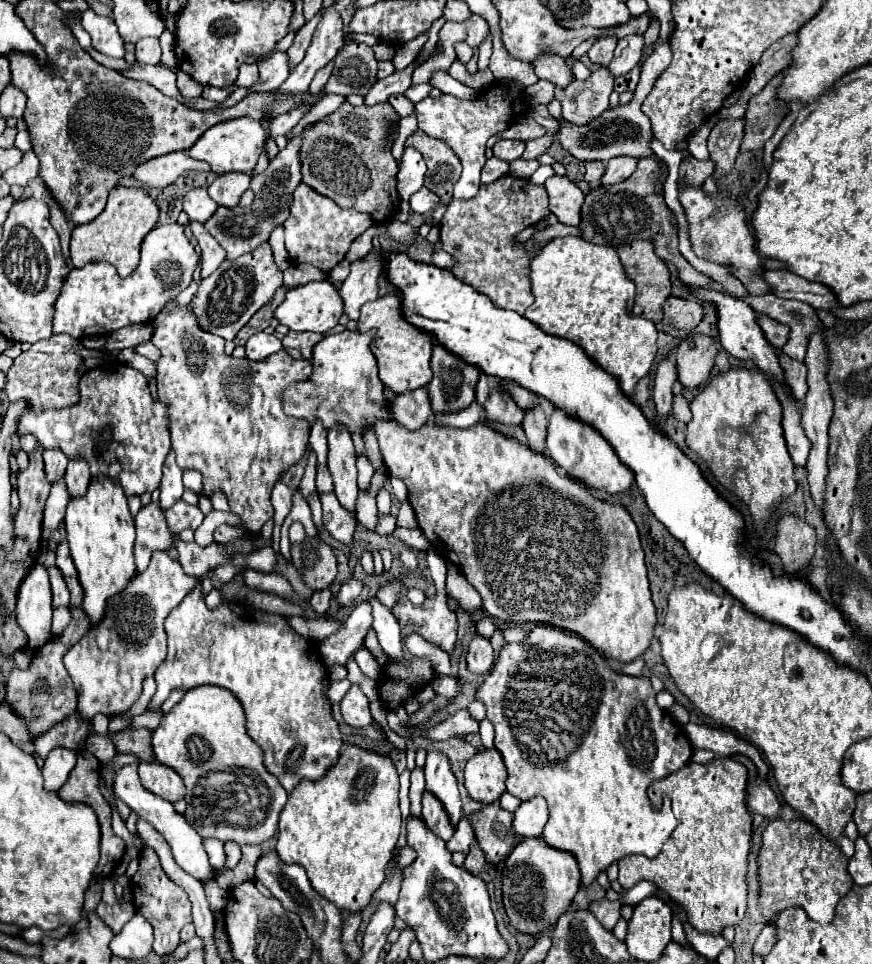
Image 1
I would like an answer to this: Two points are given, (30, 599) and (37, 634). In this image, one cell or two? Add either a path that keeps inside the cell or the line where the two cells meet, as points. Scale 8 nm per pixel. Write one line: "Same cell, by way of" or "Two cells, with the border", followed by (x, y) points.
Same cell, by way of (33, 616)

